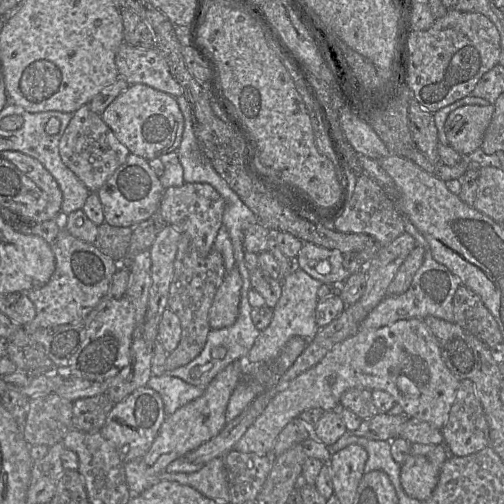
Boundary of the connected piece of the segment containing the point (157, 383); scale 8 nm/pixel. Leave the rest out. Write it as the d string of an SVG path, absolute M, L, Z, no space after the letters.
M167 373L162 376L151 375L146 387L156 391L161 396L167 416L201 397L206 389L205 387L190 385Z

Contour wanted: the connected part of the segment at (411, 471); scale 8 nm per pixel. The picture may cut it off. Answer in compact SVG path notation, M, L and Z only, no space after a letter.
M413 443L401 465L400 481L406 494L423 502L435 489L444 462L453 456L445 444Z

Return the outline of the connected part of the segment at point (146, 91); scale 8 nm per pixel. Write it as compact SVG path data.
M132 84L111 102L101 115L128 150L146 160L177 151L184 132L184 117L174 96L146 84Z

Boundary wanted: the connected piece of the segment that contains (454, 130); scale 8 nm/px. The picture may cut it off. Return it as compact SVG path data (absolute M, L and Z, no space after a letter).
M465 105L452 111L445 123L449 146L460 155L480 148L493 113L493 105Z

